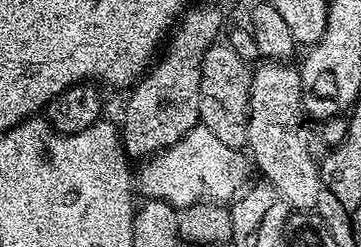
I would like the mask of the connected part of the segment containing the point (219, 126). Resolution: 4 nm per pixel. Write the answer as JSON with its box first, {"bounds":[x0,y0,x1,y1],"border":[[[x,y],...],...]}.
{"bounds":[198,43,252,150],"border":[[[214,43],[202,59],[201,94],[198,98],[199,121],[225,146],[239,150],[246,145],[247,140],[252,71],[231,47],[222,44]]]}

